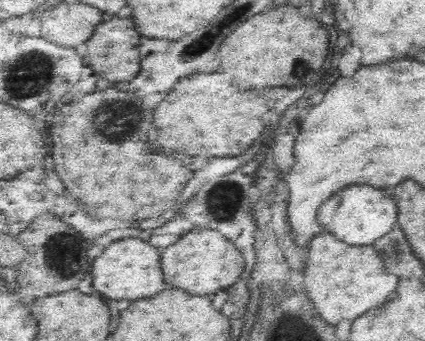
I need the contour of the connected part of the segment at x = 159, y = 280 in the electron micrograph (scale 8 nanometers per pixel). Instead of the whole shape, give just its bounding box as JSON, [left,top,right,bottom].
[92,239,164,299]

